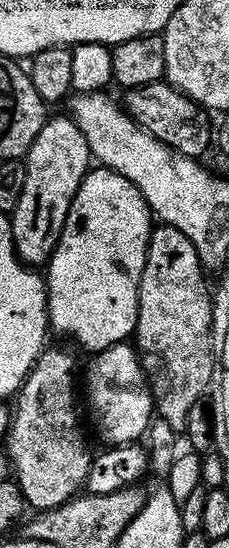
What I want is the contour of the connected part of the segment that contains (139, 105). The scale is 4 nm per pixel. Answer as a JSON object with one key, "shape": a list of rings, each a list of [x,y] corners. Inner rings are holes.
{"shape":[[[166,80],[132,86],[126,94],[125,109],[142,130],[148,130],[157,140],[187,158],[199,160],[204,157],[202,154],[206,152],[207,145],[213,142],[213,126],[207,123],[208,111]]]}

